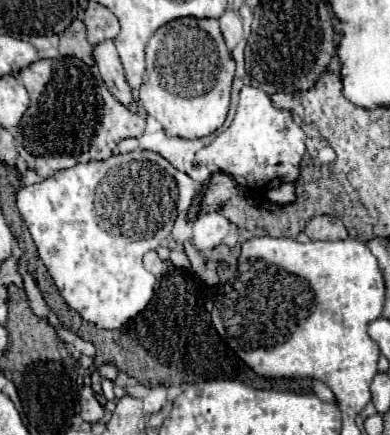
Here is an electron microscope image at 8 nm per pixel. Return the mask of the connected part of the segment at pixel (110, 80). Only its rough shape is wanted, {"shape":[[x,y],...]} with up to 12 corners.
{"shape":[[114,42],[94,48],[98,72],[112,96],[132,112],[132,88],[126,82]]}

